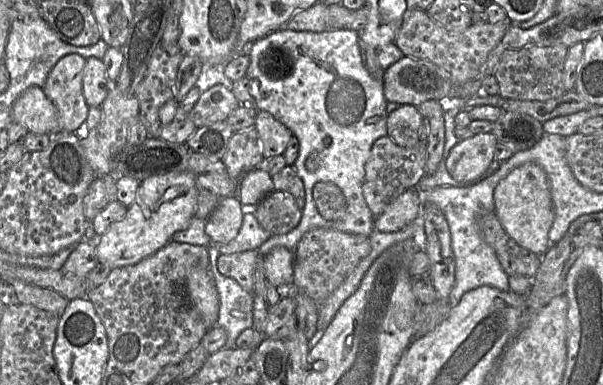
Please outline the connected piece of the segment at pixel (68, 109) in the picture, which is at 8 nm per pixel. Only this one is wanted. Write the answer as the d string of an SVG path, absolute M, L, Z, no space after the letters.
M68 54L55 64L43 87L58 112L62 132L75 133L85 122L89 106L83 95L83 70L86 59Z

